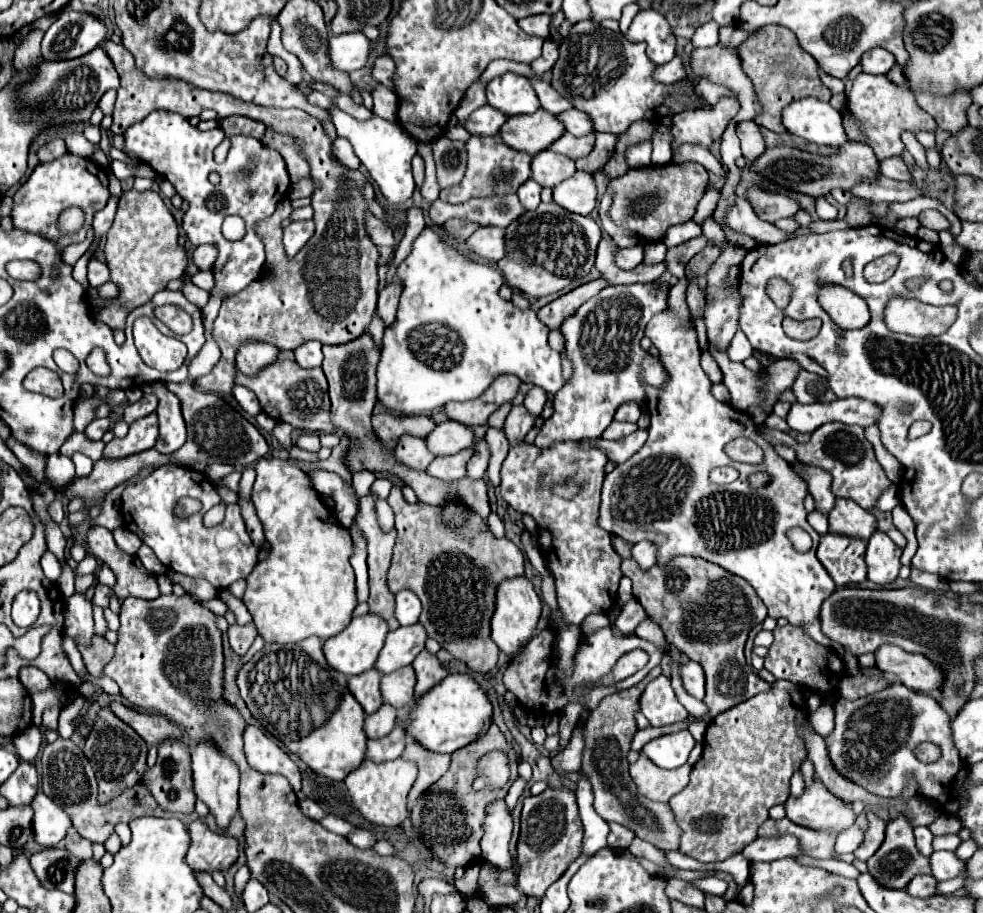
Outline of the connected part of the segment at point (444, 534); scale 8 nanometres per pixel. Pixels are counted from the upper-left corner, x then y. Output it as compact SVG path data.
M392 486L388 504L394 510L396 516L396 546L392 556L392 566L388 570L388 588L390 592L398 592L400 588L408 588L418 594L422 600L422 614L420 624L426 628L428 636L434 638L444 650L448 650L454 658L468 664L468 668L476 672L492 672L498 662L500 650L490 638L490 616L496 610L496 584L500 580L506 580L510 576L522 576L524 574L524 554L522 550L510 542L508 538L494 538L490 532L480 532L472 540L464 540L456 530L448 528L440 516L438 506L428 506L422 502L408 504L402 496L400 486Z

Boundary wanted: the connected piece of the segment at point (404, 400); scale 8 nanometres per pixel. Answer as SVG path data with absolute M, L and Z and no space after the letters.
M426 226L420 234L418 234L418 248L422 250L428 250L426 256L414 256L412 260L412 252L408 254L408 258L398 266L398 278L402 280L402 296L400 296L400 308L398 308L398 316L396 316L396 322L392 326L386 328L384 332L384 344L382 344L382 356L380 356L380 362L378 362L378 400L392 412L396 414L406 414L406 416L412 416L412 414L424 414L424 412L432 412L434 408L440 408L444 406L446 402L450 400L472 400L472 398L478 398L498 376L502 374L516 374L522 382L530 382L534 386L540 386L544 388L546 392L558 392L562 386L564 386L564 380L562 380L562 368L560 368L560 354L556 350L550 348L548 344L548 328L544 328L544 324L540 324L540 318L536 316L536 312L532 308L528 310L520 310L516 308L512 302L504 300L498 290L500 286L504 284L504 278L500 276L500 270L494 266L494 264L486 264L486 262L476 262L470 258L468 252L460 252L458 246L452 246L450 242L446 242L440 234L442 230L438 226Z

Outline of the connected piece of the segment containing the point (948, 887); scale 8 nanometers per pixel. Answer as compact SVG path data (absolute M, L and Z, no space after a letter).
M954 878L954 880L948 880L948 882L938 882L938 888L936 888L936 894L954 894L956 890L960 890L964 884L962 878Z

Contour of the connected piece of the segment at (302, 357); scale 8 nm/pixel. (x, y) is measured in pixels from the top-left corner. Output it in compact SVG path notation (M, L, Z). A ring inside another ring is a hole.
M306 342L300 348L294 350L296 354L296 362L302 368L316 368L322 366L322 344L320 342Z

